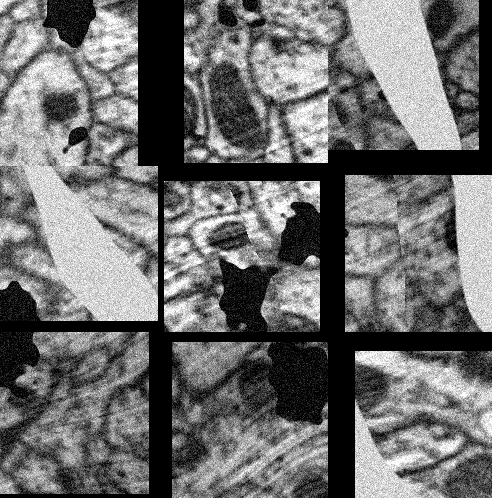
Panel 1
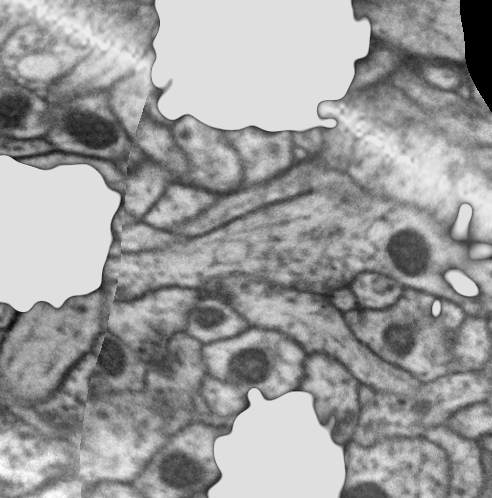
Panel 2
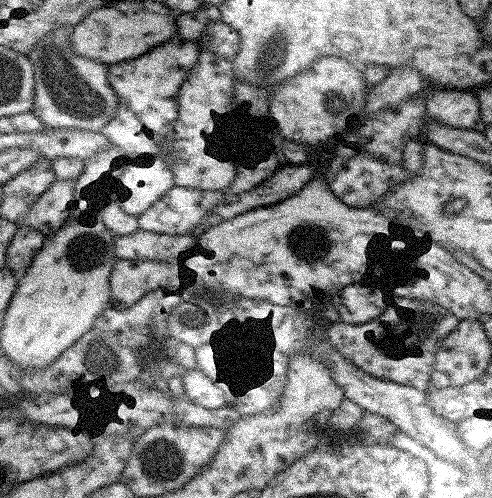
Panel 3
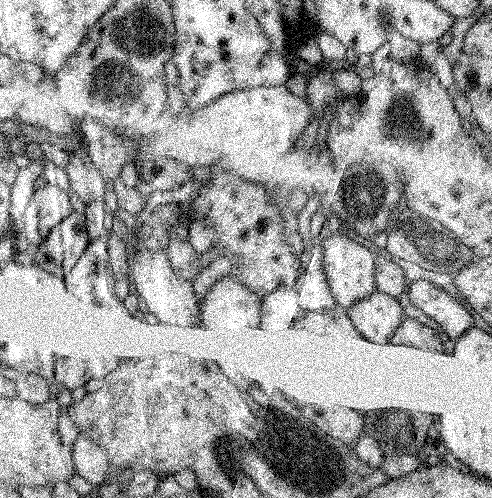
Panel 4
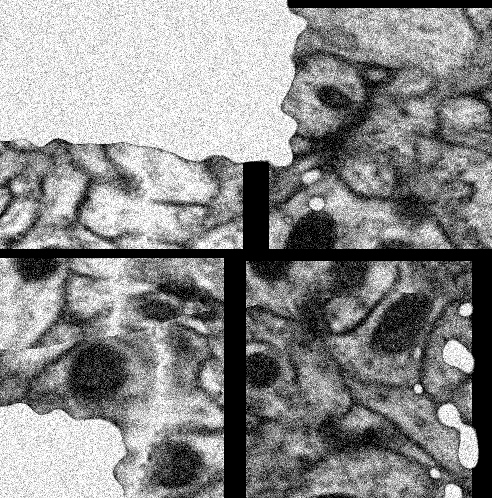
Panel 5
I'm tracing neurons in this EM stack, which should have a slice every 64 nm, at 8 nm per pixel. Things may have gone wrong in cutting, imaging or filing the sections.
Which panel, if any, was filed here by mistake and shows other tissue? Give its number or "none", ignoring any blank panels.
4

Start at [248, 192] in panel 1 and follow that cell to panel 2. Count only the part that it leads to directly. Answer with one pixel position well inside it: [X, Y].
[266, 367]

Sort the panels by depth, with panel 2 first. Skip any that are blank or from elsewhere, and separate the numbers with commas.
2, 3, 5, 1

